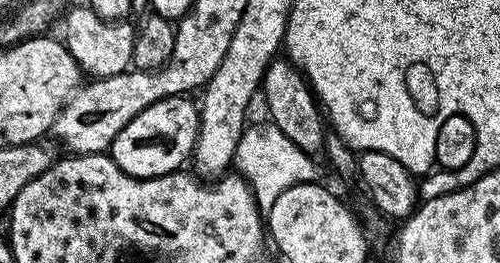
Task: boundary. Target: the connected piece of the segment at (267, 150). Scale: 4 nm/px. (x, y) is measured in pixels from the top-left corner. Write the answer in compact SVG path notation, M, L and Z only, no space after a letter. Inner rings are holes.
M252 123L245 128L242 139L239 140L238 147L235 149L233 166L250 185L252 194L255 196L256 205L259 206L261 212L266 213L274 205L278 196L282 195L283 191L296 185L311 184L317 180L316 165L313 161L315 160L309 154L302 152L292 140L286 139L275 125L271 123L255 125L255 123Z

